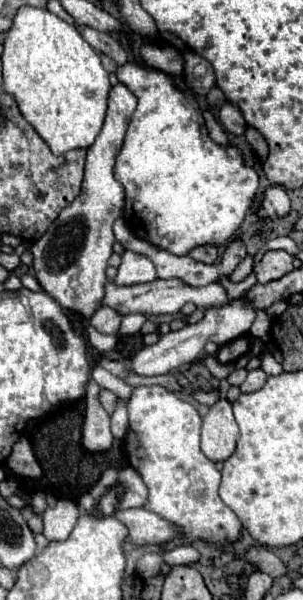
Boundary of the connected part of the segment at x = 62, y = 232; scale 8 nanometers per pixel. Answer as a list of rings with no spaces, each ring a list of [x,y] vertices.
[[[116,83],[110,89],[108,97],[108,113],[100,135],[86,155],[86,169],[80,195],[66,207],[58,219],[50,225],[50,229],[32,245],[34,255],[34,271],[42,289],[54,297],[62,307],[70,311],[78,311],[84,317],[92,317],[92,313],[100,307],[100,299],[104,297],[106,285],[106,261],[112,255],[112,223],[122,215],[124,205],[124,189],[114,179],[114,161],[116,153],[122,147],[124,133],[128,121],[136,109],[136,97],[132,91]]]

